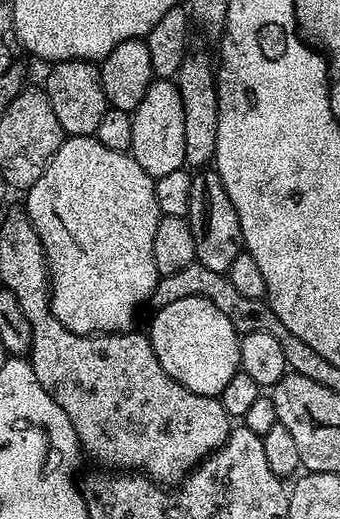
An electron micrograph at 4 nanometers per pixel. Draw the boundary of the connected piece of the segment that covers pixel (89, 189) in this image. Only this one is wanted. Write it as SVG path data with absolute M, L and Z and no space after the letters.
M90 135L64 138L53 153L45 173L25 192L25 214L31 220L37 237L41 237L47 258L51 315L78 335L111 335L136 326L139 306L150 300L161 276L153 265L153 233L157 233L160 213L157 209L155 180L131 154L105 149L101 141Z

